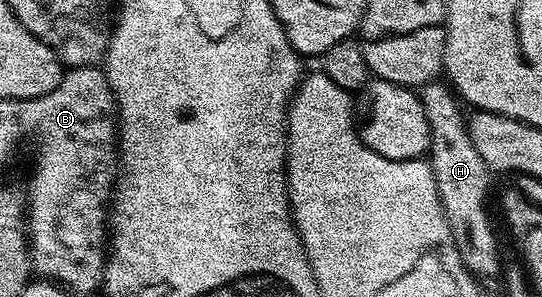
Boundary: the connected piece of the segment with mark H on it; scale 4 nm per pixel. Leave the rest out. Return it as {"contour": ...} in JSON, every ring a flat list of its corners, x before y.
{"contour":[[435,81,423,85,420,98,424,105,424,117,428,117,430,126,428,162,434,171,438,196,462,264,475,277,494,275,497,271,499,274,498,239,494,236,494,227,490,224,485,203,492,172,486,166,484,157,476,153,476,145,472,145,467,116,462,116,462,111,458,108,459,96,445,82]]}

